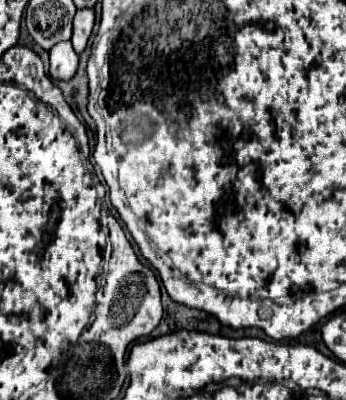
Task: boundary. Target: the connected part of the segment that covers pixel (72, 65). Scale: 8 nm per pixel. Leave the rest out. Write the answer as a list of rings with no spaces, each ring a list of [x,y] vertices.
[[[70,41],[56,43],[50,49],[50,75],[54,79],[70,79],[78,67],[78,53]]]

